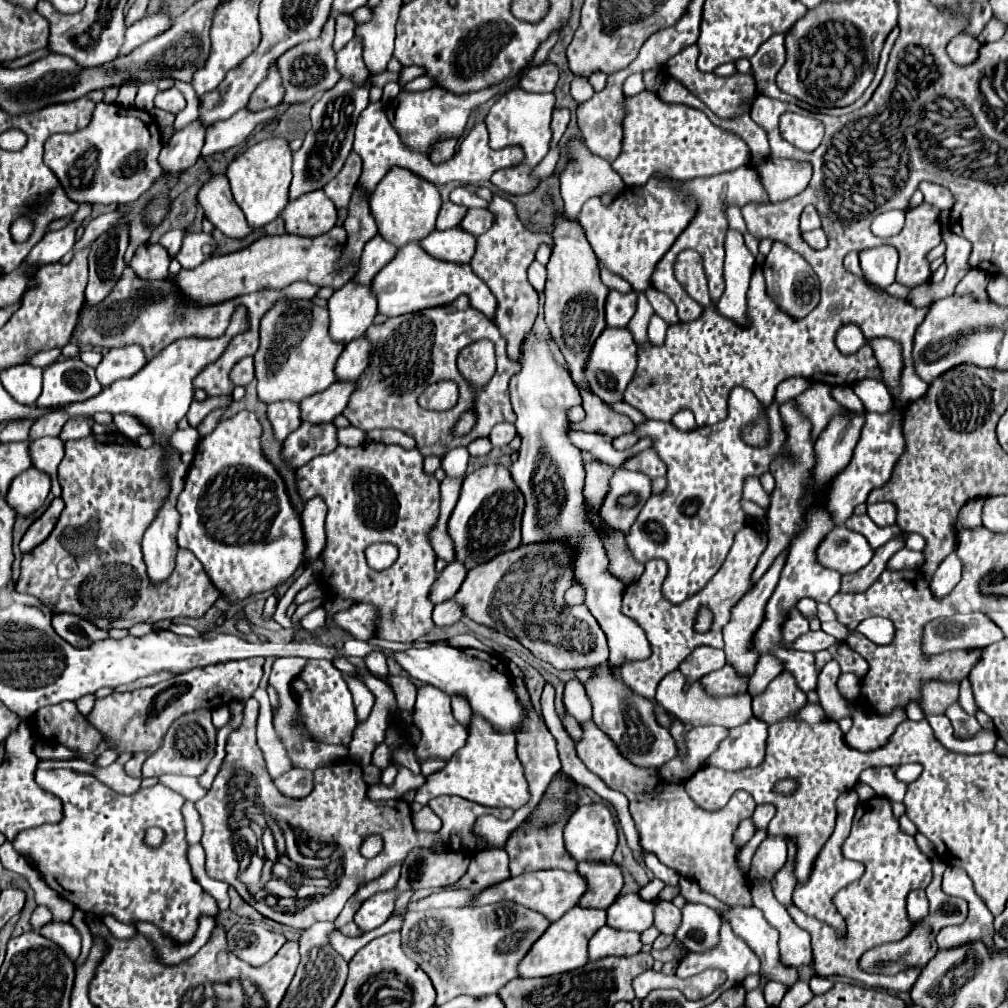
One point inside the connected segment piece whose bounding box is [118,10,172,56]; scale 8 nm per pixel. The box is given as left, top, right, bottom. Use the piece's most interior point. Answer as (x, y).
(143, 30)

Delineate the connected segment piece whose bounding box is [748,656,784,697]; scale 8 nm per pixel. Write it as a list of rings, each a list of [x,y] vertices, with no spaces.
[[[774,656],[759,658],[756,672],[754,672],[754,676],[752,676],[752,680],[749,682],[749,694],[753,697],[763,692],[763,689],[766,689],[768,684],[783,670],[782,663],[777,658],[774,658]]]

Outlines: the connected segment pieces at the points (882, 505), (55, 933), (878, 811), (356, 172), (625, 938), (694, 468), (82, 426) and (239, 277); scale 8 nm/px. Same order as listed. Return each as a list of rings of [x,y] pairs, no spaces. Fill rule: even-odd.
[[[876,502],[876,504],[868,504],[868,516],[873,522],[880,526],[890,526],[896,524],[896,506],[890,502]]]
[[[50,922],[40,930],[40,934],[46,936],[48,940],[56,942],[72,962],[80,956],[82,940],[80,940],[80,934],[74,926],[62,924],[62,922]]]
[[[874,796],[866,802],[860,802],[856,808],[852,832],[844,842],[844,856],[850,860],[860,860],[866,866],[864,876],[858,882],[852,882],[848,888],[842,888],[836,894],[836,908],[846,920],[846,938],[836,938],[832,927],[819,921],[804,916],[796,906],[790,906],[788,912],[792,920],[800,928],[804,928],[812,936],[814,948],[814,970],[818,976],[848,976],[854,980],[864,982],[872,988],[886,988],[894,992],[906,992],[916,982],[920,970],[912,968],[896,976],[880,976],[880,974],[866,974],[858,968],[858,958],[876,944],[902,940],[910,930],[912,922],[906,914],[906,896],[916,888],[926,888],[932,880],[932,866],[928,856],[924,856],[914,842],[912,836],[904,834],[898,826],[896,816],[892,814],[890,800]]]
[[[350,152],[342,170],[332,178],[330,184],[326,184],[322,188],[326,192],[326,196],[336,204],[336,208],[346,208],[348,206],[352,188],[358,184],[360,174],[362,174],[362,160],[356,152]]]
[[[602,926],[588,944],[588,956],[590,960],[600,960],[608,956],[618,956],[618,958],[628,958],[640,952],[642,942],[640,934],[636,932],[620,932],[608,926]]]
[[[736,386],[728,400],[728,418],[720,424],[682,432],[672,422],[646,418],[642,424],[636,424],[634,432],[638,438],[648,436],[652,440],[652,448],[668,468],[668,486],[662,494],[648,498],[630,532],[624,536],[626,546],[640,564],[646,564],[652,558],[668,562],[662,594],[672,604],[680,604],[712,580],[730,552],[734,534],[744,526],[746,514],[740,508],[744,478],[768,472],[774,456],[782,452],[786,436],[778,404],[762,406],[752,392]],[[760,416],[766,418],[770,428],[768,444],[748,446],[742,440],[742,430]]]
[[[74,416],[70,418],[62,432],[60,432],[60,440],[62,442],[68,442],[68,440],[78,440],[78,438],[84,438],[90,434],[90,426],[92,426],[94,420],[84,420],[84,416]]]
[[[338,224],[330,232],[314,238],[302,238],[294,234],[262,236],[244,250],[224,256],[210,256],[204,264],[192,270],[182,268],[174,276],[174,280],[180,286],[180,292],[190,302],[196,304],[216,304],[242,294],[256,292],[260,288],[286,288],[292,282],[308,282],[318,288],[328,286],[332,290],[338,290],[340,286],[353,280],[354,274],[358,271],[358,262],[355,262],[352,266],[334,272],[334,262],[340,256],[338,250],[342,248],[344,240],[346,240],[346,232]]]

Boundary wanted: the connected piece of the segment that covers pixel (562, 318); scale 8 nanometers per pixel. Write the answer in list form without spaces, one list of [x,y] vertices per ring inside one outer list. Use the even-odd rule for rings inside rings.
[[[556,210],[554,220],[552,220],[552,240],[554,240],[552,256],[550,256],[550,262],[546,264],[548,280],[546,280],[546,288],[544,288],[544,296],[546,296],[544,318],[546,318],[552,338],[556,340],[560,352],[564,354],[564,360],[568,362],[572,378],[584,398],[582,406],[586,410],[586,420],[572,424],[572,428],[598,430],[600,422],[614,422],[614,416],[624,416],[624,414],[612,412],[610,408],[606,408],[606,404],[596,394],[590,394],[590,386],[584,380],[582,368],[584,368],[584,362],[588,358],[588,352],[590,352],[594,340],[576,340],[576,332],[578,334],[592,332],[594,338],[600,336],[600,332],[606,326],[604,324],[604,302],[606,302],[606,296],[610,290],[600,280],[598,258],[578,220],[568,220],[568,218],[564,218],[562,210]],[[572,334],[574,334],[574,338],[572,338]]]

